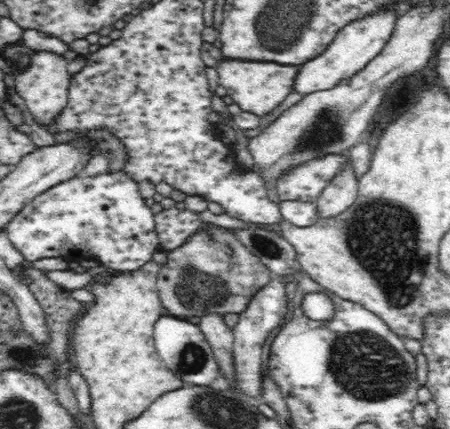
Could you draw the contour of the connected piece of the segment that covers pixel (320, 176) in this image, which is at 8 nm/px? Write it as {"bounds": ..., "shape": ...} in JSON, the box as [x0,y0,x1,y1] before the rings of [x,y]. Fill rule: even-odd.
{"bounds":[275,153,349,203],"shape":[[[341,153],[299,164],[279,179],[279,184],[275,185],[275,199],[316,203],[329,180],[336,176],[342,163],[346,161],[349,161],[349,158]]]}

